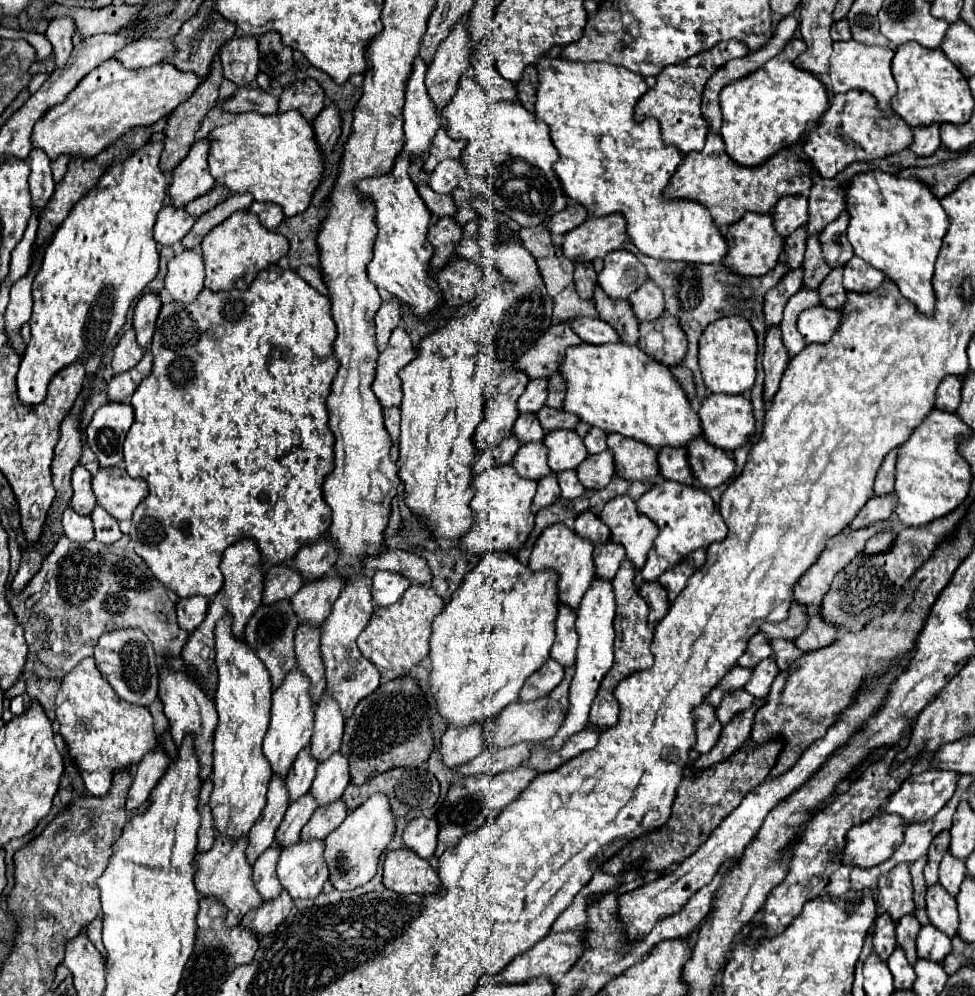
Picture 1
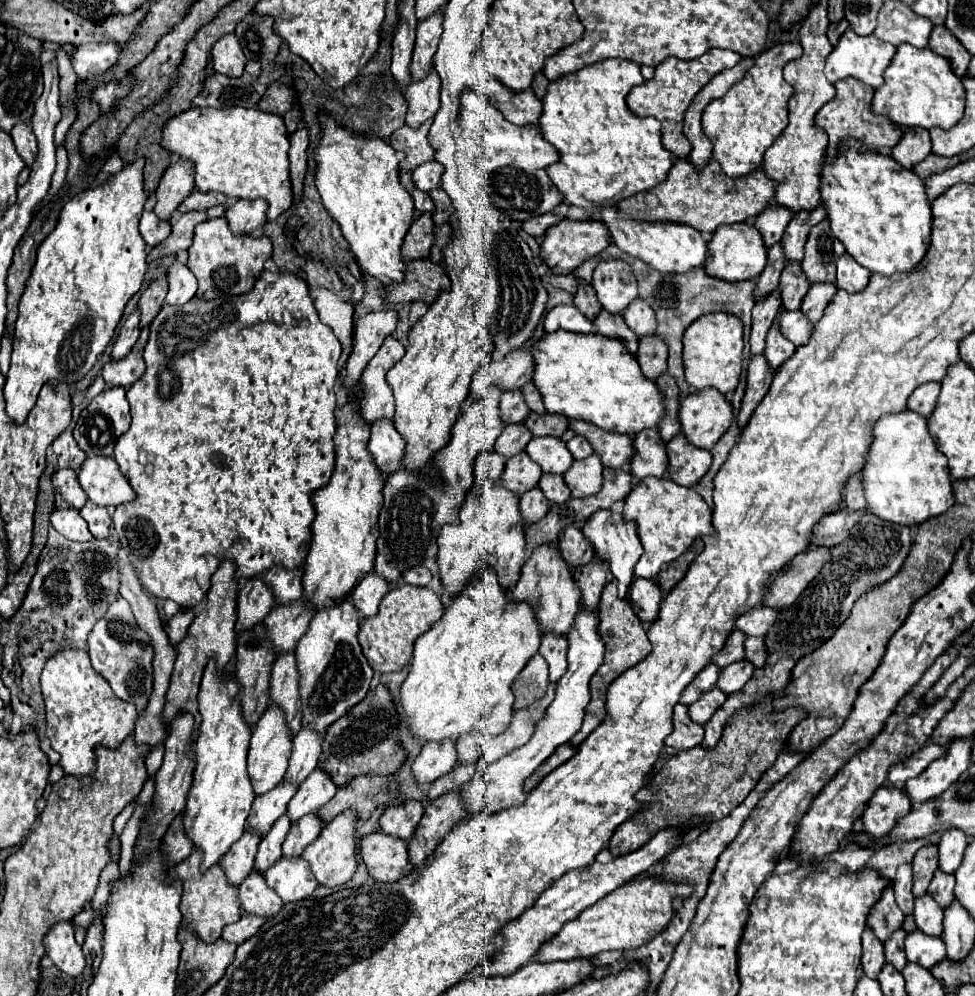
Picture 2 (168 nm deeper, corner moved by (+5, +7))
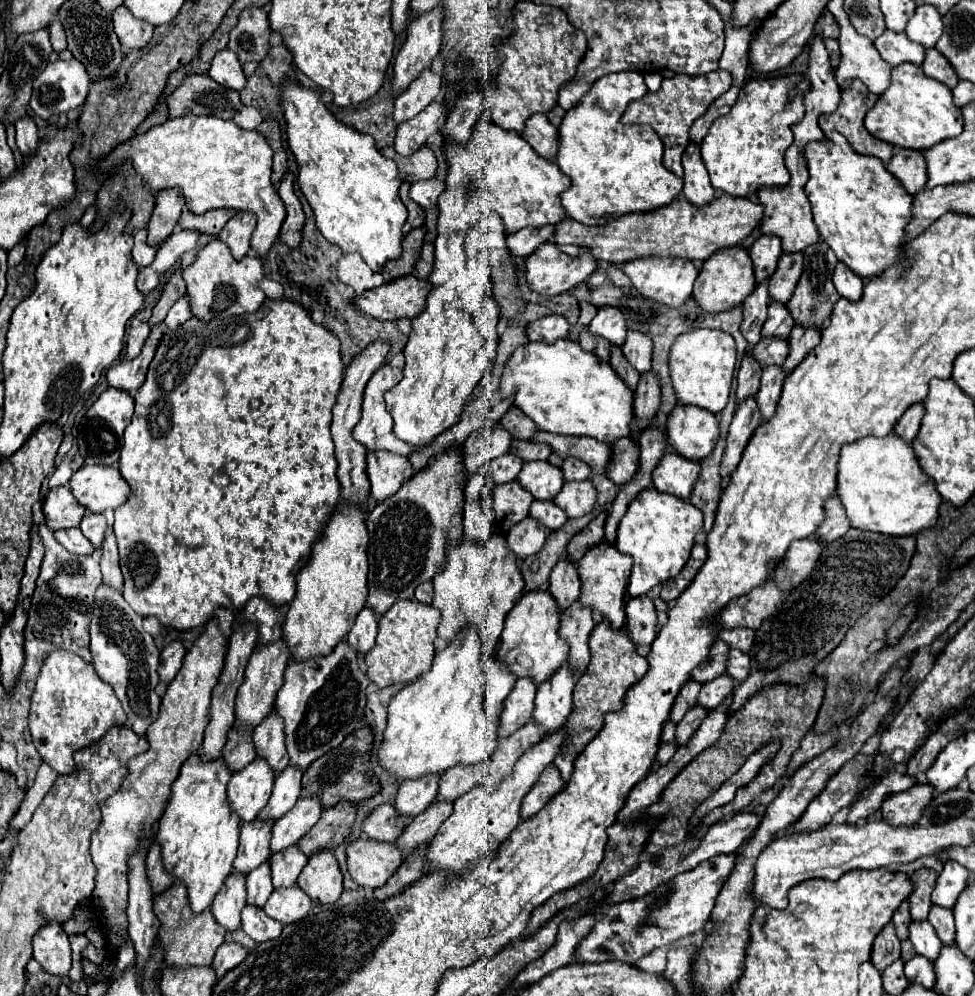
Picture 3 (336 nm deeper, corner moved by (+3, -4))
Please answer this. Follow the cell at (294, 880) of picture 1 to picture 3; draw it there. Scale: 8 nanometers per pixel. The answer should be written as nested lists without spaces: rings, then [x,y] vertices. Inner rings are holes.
[[[299,885],[279,887],[271,893],[263,909],[267,911],[267,915],[287,925],[303,919],[311,911],[311,899],[307,899],[305,891],[299,889]]]

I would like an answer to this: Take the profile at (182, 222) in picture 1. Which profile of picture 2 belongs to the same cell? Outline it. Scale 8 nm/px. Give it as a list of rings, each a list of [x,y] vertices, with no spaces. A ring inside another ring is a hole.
[[[143,212],[141,222],[139,222],[139,232],[143,236],[143,240],[147,242],[147,246],[157,246],[159,242],[163,242],[169,236],[171,224],[169,222],[161,222],[155,212]]]

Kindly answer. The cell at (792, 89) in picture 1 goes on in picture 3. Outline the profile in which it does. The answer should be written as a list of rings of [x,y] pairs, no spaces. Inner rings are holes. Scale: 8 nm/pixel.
[[[791,73],[785,77],[757,77],[745,83],[745,87],[741,87],[741,93],[737,97],[737,103],[731,107],[729,115],[717,117],[713,121],[713,125],[709,127],[709,133],[703,137],[701,141],[701,157],[703,163],[709,171],[711,177],[711,185],[717,191],[729,193],[733,197],[747,197],[747,199],[755,199],[759,187],[763,185],[785,185],[789,181],[789,171],[785,167],[785,151],[787,147],[793,143],[793,133],[791,133],[791,125],[797,123],[799,119],[803,119],[803,93],[797,93],[795,97],[791,97],[789,93],[797,89],[799,81],[803,81],[803,73]]]

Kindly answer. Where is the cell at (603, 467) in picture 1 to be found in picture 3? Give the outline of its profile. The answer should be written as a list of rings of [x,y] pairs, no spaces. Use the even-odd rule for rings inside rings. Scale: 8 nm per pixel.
[[[591,479],[585,481],[569,481],[563,485],[563,489],[553,499],[569,517],[581,517],[587,515],[593,505],[597,503],[597,491],[591,483]]]

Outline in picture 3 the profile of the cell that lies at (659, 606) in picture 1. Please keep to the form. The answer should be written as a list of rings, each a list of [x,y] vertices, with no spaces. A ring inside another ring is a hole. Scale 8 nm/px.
[[[647,595],[631,597],[625,605],[629,635],[637,645],[651,645],[657,635],[657,609]]]

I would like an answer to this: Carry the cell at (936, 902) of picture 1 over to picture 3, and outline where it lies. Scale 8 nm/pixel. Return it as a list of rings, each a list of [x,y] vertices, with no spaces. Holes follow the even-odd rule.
[[[913,921],[909,925],[909,939],[913,941],[913,947],[919,955],[935,961],[939,957],[939,951],[943,947],[941,939],[935,935],[935,929],[931,927],[929,921]]]

